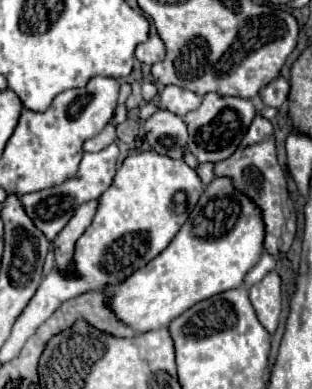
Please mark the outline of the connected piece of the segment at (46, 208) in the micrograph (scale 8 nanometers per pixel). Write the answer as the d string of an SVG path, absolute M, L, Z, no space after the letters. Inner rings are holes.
M111 143L111 145L105 147L103 151L85 153L83 159L81 159L81 163L79 163L79 169L77 169L75 177L67 179L67 181L65 181L63 185L59 185L59 187L43 189L43 191L37 191L37 193L27 193L27 195L21 197L27 215L33 219L33 223L37 225L37 229L41 229L41 231L45 233L45 237L47 237L49 241L53 241L53 239L57 237L57 233L69 223L69 219L73 217L71 213L73 213L81 203L99 199L101 193L111 185L113 175L115 175L115 171L117 171L117 167L115 167L117 157L119 157L119 147L117 147L115 143Z

